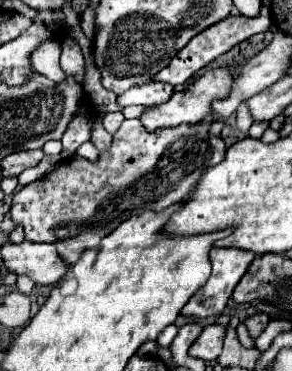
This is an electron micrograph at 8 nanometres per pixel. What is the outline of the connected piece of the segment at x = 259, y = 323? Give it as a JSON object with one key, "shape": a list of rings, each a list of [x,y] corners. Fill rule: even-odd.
{"shape":[[[258,312],[255,316],[249,317],[243,323],[248,329],[252,339],[257,339],[268,325],[270,318],[263,312]]]}

